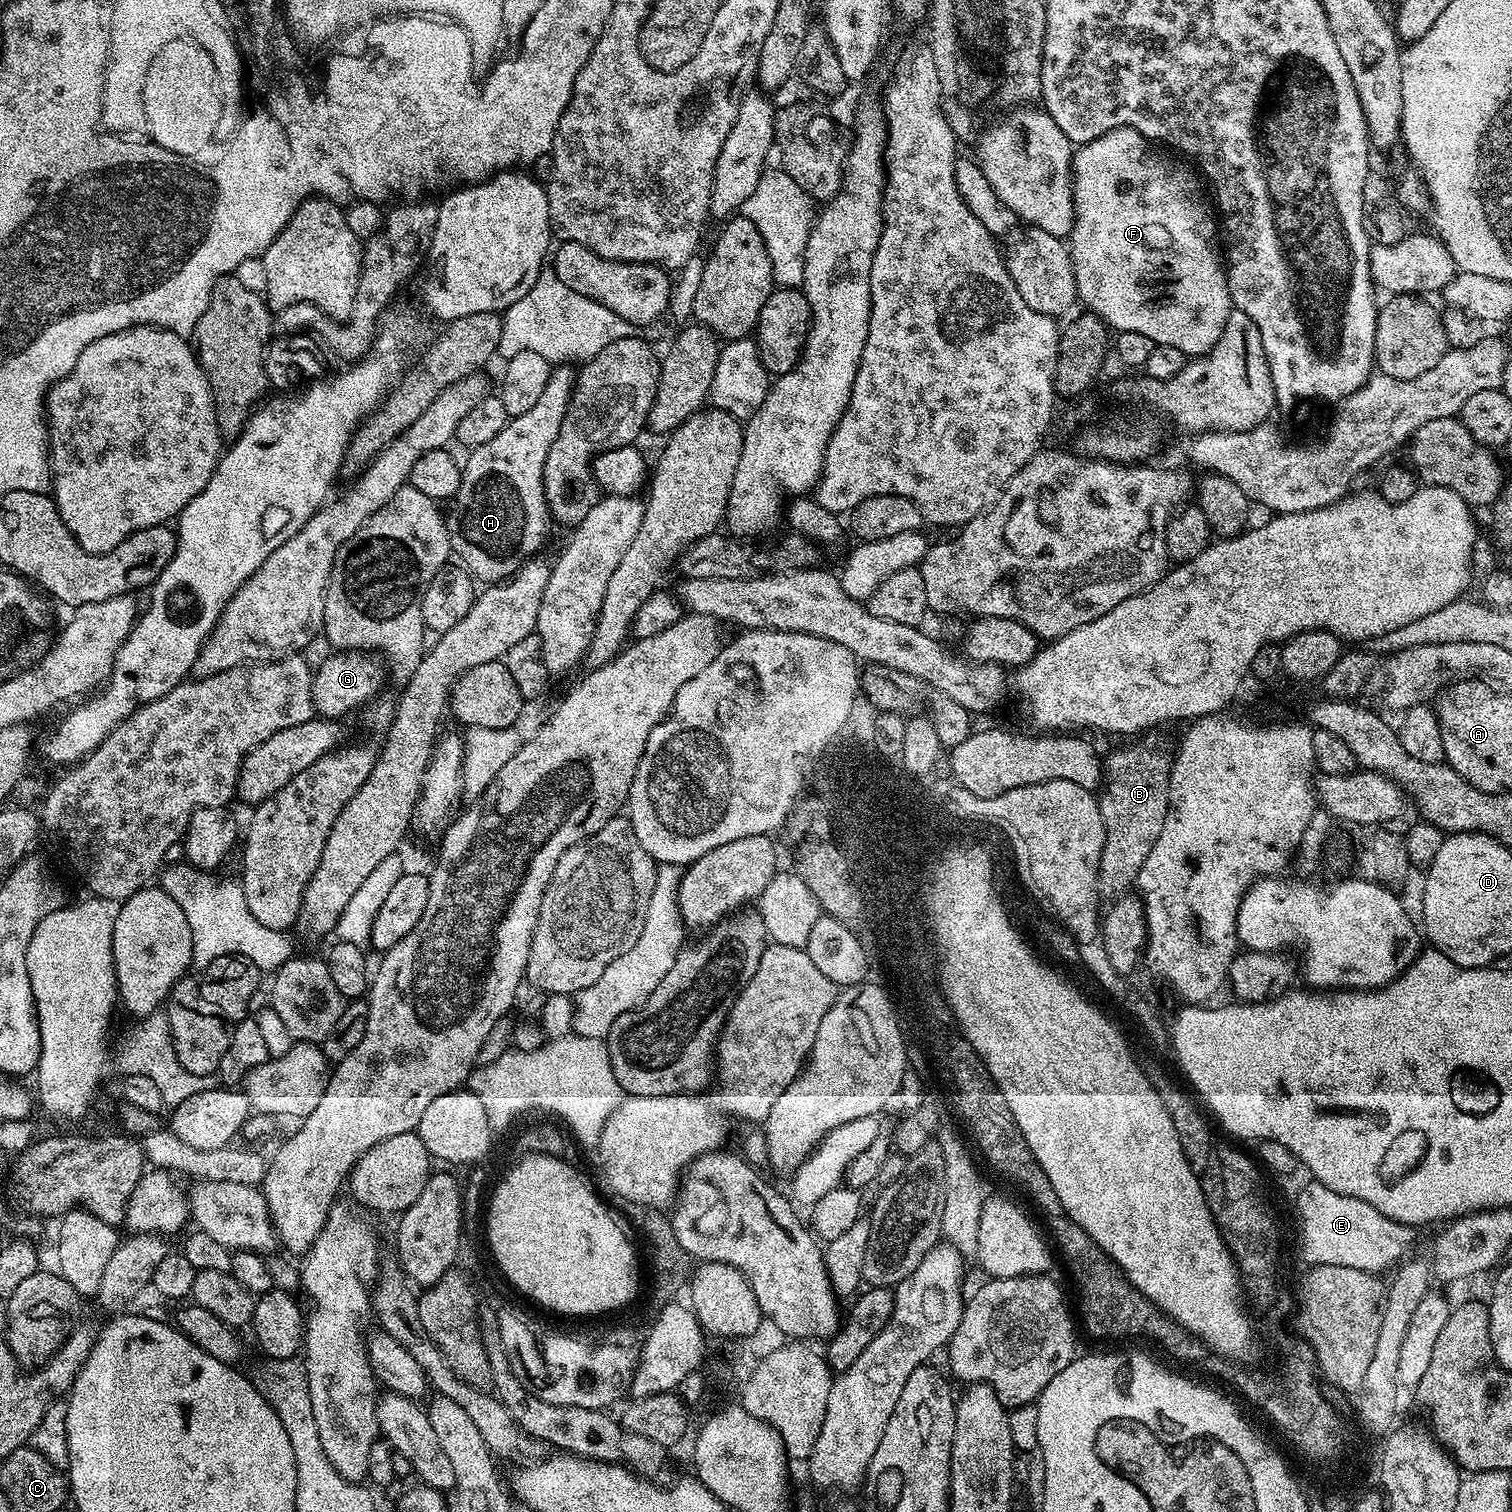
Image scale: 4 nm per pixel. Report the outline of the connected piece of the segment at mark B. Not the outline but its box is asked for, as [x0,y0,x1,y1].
[1098,734,1174,900]

